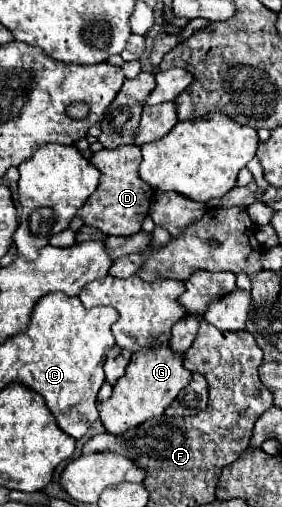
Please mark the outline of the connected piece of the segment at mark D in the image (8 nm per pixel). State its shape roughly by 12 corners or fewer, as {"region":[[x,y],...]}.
{"region":[[135,145],[101,149],[97,191],[79,209],[105,235],[135,235],[155,189]]}

